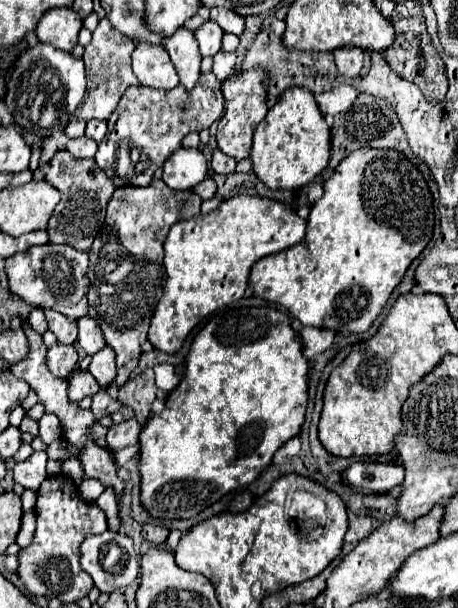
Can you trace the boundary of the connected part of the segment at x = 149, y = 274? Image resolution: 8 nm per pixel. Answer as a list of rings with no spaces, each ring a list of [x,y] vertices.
[[[153,180],[145,188],[137,188],[137,186],[115,188],[115,192],[107,204],[105,226],[97,238],[99,244],[93,244],[89,250],[91,262],[89,262],[87,274],[89,274],[91,286],[87,292],[87,300],[89,300],[89,316],[93,320],[97,320],[97,324],[101,326],[107,346],[111,346],[117,352],[117,376],[113,380],[113,386],[121,388],[129,380],[131,372],[137,368],[137,362],[141,356],[141,344],[147,340],[151,316],[155,312],[157,302],[161,300],[165,278],[167,278],[165,268],[163,268],[165,236],[175,222],[197,216],[199,204],[201,204],[201,198],[197,198],[197,194],[193,194],[191,190],[185,190],[185,192],[171,190],[169,186],[165,186],[163,180],[159,180],[159,182]]]

